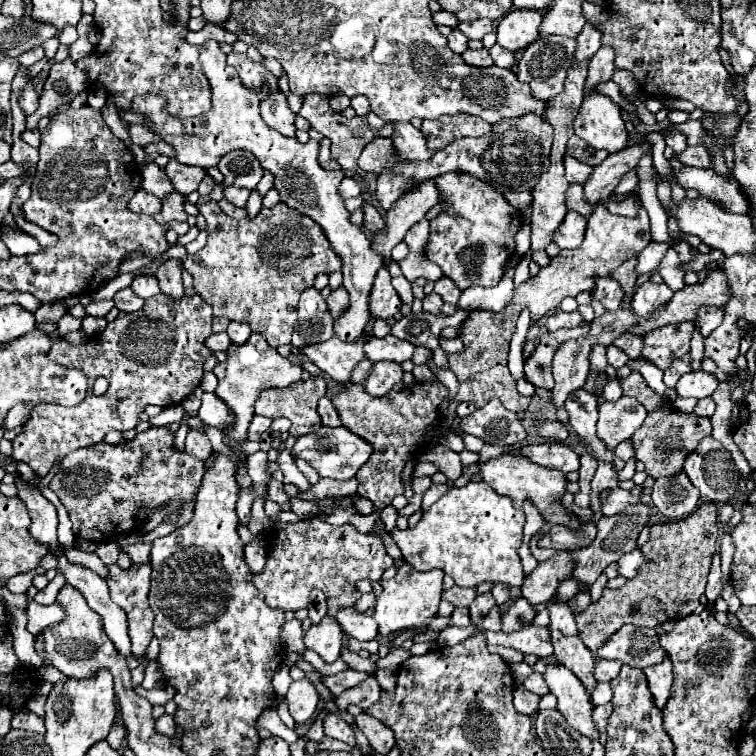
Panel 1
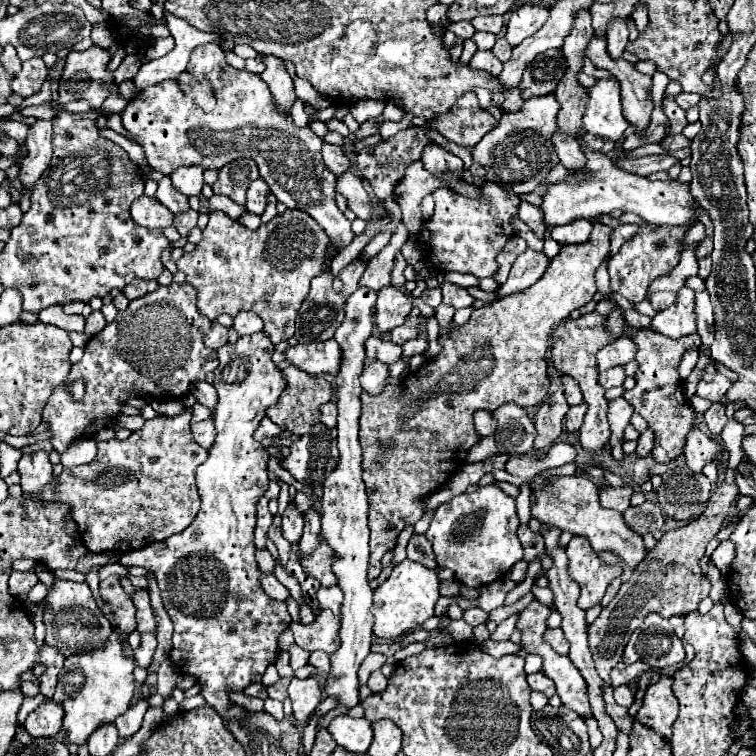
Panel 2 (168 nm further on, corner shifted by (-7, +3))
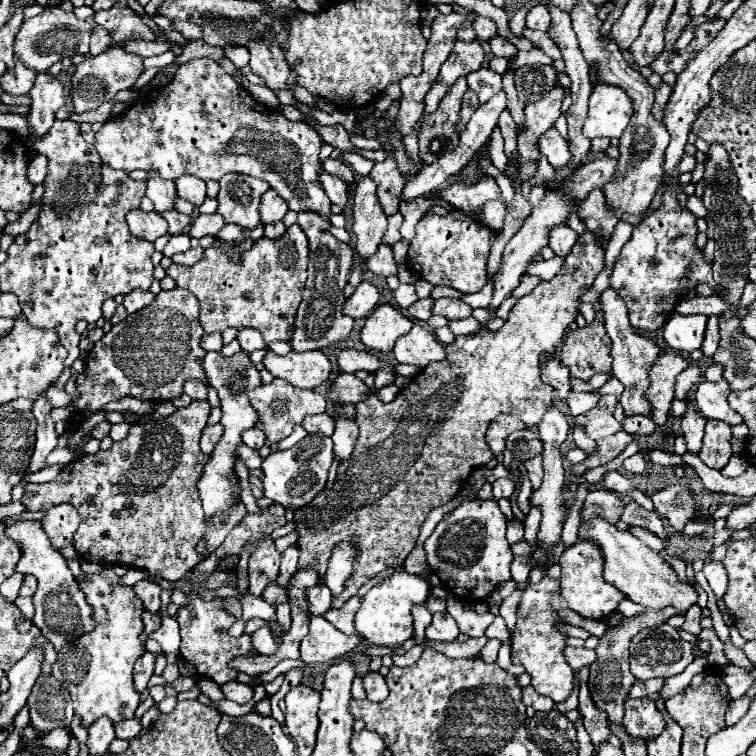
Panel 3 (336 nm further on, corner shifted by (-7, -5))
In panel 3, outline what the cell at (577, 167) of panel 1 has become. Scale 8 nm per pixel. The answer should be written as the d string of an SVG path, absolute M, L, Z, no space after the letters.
M550 128L550 130L546 130L546 134L542 134L542 138L538 140L538 148L554 168L562 168L570 160L568 142L560 136L560 132L556 128Z

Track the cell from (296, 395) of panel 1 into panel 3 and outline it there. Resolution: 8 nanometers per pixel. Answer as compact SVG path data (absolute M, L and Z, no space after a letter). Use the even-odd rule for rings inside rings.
M280 378L272 380L270 384L262 384L256 390L250 390L250 404L258 412L258 424L256 424L256 428L260 428L270 442L280 442L286 436L290 436L292 428L296 424L302 424L304 416L322 414L326 410L326 400L324 400L322 394L318 394L314 390L294 388L294 386L290 386L288 382L284 382ZM278 400L284 402L284 404L280 404L282 406L280 410L278 410Z

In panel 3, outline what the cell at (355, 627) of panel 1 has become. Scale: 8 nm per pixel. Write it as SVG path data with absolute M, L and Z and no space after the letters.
M318 582L312 588L306 588L306 598L308 598L308 606L310 606L310 614L314 616L322 616L326 610L330 610L332 604L332 594L330 588L322 582Z

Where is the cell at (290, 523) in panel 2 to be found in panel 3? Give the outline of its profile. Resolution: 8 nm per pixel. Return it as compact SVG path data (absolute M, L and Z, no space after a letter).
M290 546L284 554L282 554L282 564L280 564L280 574L276 578L278 586L282 586L288 592L290 586L290 578L296 574L298 570L298 548Z

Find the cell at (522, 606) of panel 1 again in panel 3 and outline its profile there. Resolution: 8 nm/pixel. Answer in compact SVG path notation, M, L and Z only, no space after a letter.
M488 640L488 642L484 644L484 648L480 650L480 658L482 658L484 662L496 662L498 650L500 650L500 640Z

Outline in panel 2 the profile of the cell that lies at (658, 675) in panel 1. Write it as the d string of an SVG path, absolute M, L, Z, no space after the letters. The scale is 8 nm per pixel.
M658 672L658 676L660 680L646 688L644 704L636 718L652 730L658 730L664 738L670 738L672 724L678 718L678 700L672 692L672 676L662 672Z

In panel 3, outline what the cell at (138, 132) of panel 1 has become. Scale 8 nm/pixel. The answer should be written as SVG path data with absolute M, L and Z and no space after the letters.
M110 46L108 50L104 50L98 56L86 58L84 62L80 62L76 66L76 72L72 76L72 102L74 102L74 112L82 114L88 110L98 108L104 102L114 100L114 96L120 90L132 88L134 82L138 80L138 76L142 74L144 66L142 66L142 56L138 54L130 54L120 46Z

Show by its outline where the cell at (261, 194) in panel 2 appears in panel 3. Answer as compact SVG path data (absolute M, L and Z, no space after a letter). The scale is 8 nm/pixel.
M268 190L264 196L262 196L262 204L260 204L260 216L262 216L262 224L274 224L278 220L282 220L288 212L288 206L284 202L284 198L274 192L274 190Z

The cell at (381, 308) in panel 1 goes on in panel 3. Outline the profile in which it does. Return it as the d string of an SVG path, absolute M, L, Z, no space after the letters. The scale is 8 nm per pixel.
M384 304L366 318L360 340L372 352L392 352L394 342L408 334L412 326L412 320L406 318L398 308Z

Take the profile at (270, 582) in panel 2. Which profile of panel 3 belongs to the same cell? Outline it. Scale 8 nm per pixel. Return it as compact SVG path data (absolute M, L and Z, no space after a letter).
M286 602L286 604L278 604L276 606L276 620L278 620L278 624L284 628L284 634L290 630L290 626L292 626L292 618L290 618L290 604Z

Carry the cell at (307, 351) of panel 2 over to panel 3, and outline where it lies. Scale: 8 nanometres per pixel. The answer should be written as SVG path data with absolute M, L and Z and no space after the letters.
M266 352L262 360L264 368L274 376L290 382L298 388L314 390L324 384L330 376L330 360L320 352L288 352L286 356L278 356L274 352Z

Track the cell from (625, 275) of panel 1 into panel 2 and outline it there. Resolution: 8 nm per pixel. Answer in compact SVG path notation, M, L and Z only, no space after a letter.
M622 224L622 226L614 228L612 236L610 236L610 240L612 240L610 254L616 254L624 242L628 242L630 238L634 238L634 234L638 234L638 226L636 224Z

